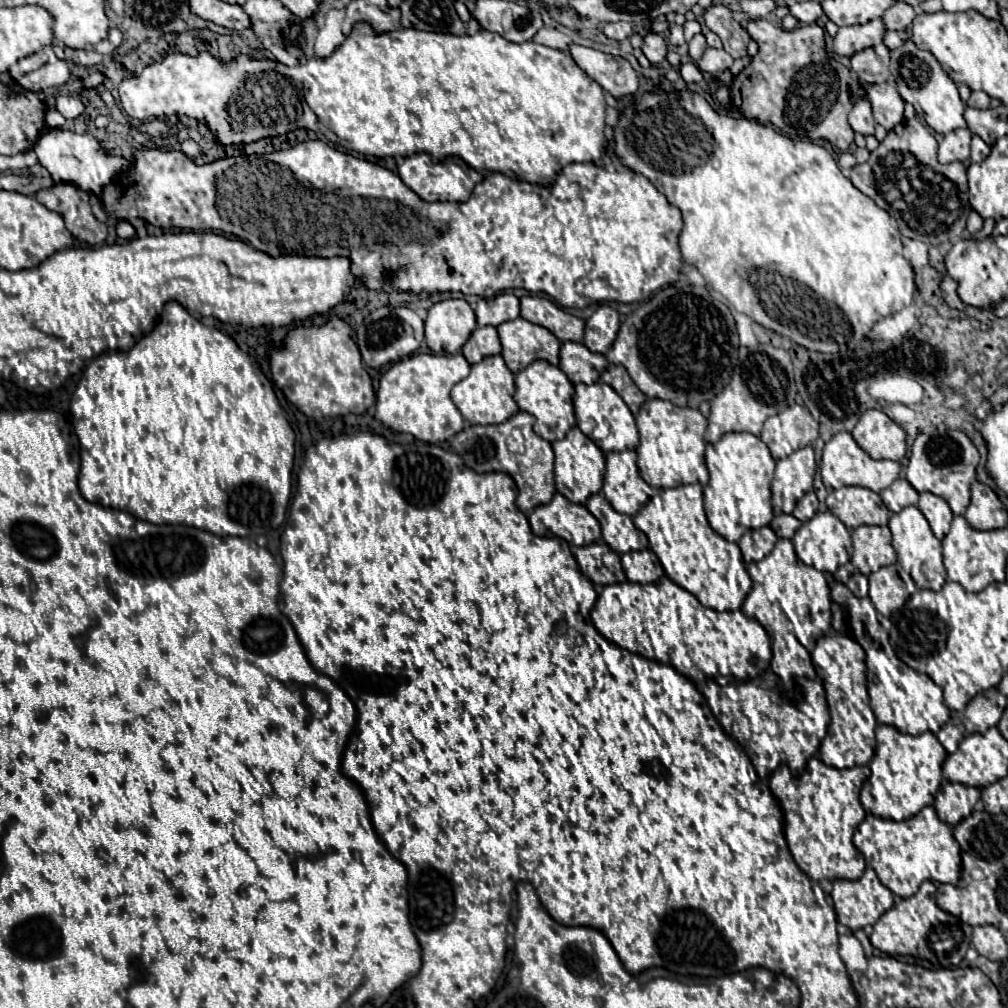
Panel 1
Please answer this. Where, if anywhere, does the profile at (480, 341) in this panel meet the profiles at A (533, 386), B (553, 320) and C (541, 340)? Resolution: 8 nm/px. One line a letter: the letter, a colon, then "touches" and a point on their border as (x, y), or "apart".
A: apart
B: apart
C: touches (499, 340)

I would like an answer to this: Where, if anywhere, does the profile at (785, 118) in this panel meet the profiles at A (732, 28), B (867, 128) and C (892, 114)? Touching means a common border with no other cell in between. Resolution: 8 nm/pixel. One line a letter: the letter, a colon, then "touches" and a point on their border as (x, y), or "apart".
A: touches (747, 32)
B: touches (848, 121)
C: apart

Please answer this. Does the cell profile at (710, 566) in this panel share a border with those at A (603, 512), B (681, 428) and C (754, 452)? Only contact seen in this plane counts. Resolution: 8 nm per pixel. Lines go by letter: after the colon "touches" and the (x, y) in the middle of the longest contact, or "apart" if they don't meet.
A: touches (642, 532)
B: touches (681, 486)
C: touches (708, 520)

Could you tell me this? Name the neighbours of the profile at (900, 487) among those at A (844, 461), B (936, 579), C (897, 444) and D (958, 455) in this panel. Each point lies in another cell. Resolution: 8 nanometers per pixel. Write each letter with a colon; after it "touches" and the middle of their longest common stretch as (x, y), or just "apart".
A: touches (890, 484)
B: touches (904, 508)
C: apart
D: touches (911, 485)

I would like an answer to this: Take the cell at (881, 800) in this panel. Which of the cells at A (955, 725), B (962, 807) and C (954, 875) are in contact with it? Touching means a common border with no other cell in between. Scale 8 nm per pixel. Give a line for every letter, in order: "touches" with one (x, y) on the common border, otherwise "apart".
A: touches (941, 744)
B: touches (937, 792)
C: touches (897, 820)

